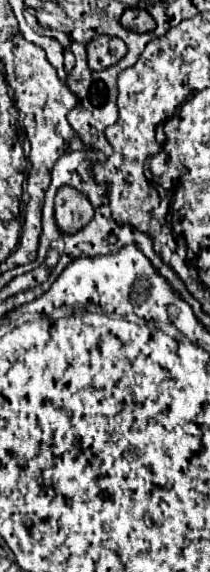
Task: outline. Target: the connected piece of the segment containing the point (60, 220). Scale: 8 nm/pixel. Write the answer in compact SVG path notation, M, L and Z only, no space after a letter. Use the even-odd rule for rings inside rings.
M61 187L55 197L55 221L61 233L73 235L93 219L93 207L73 187Z

